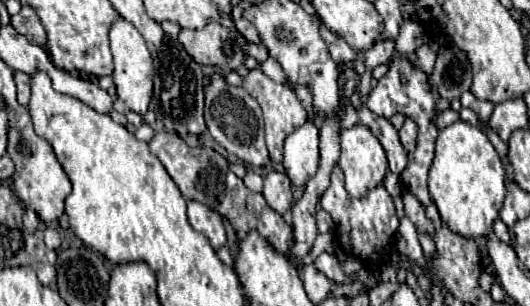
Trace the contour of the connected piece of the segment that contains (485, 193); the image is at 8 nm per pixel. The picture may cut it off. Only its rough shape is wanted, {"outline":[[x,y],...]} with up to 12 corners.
{"outline":[[480,128],[440,130],[428,188],[464,238],[492,234],[506,194]]}

